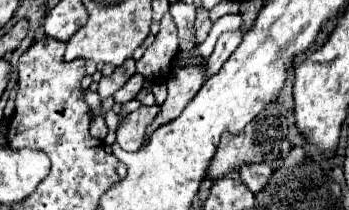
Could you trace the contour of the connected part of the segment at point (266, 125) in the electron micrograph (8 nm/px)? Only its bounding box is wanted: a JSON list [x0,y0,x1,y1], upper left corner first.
[207,100,289,180]

